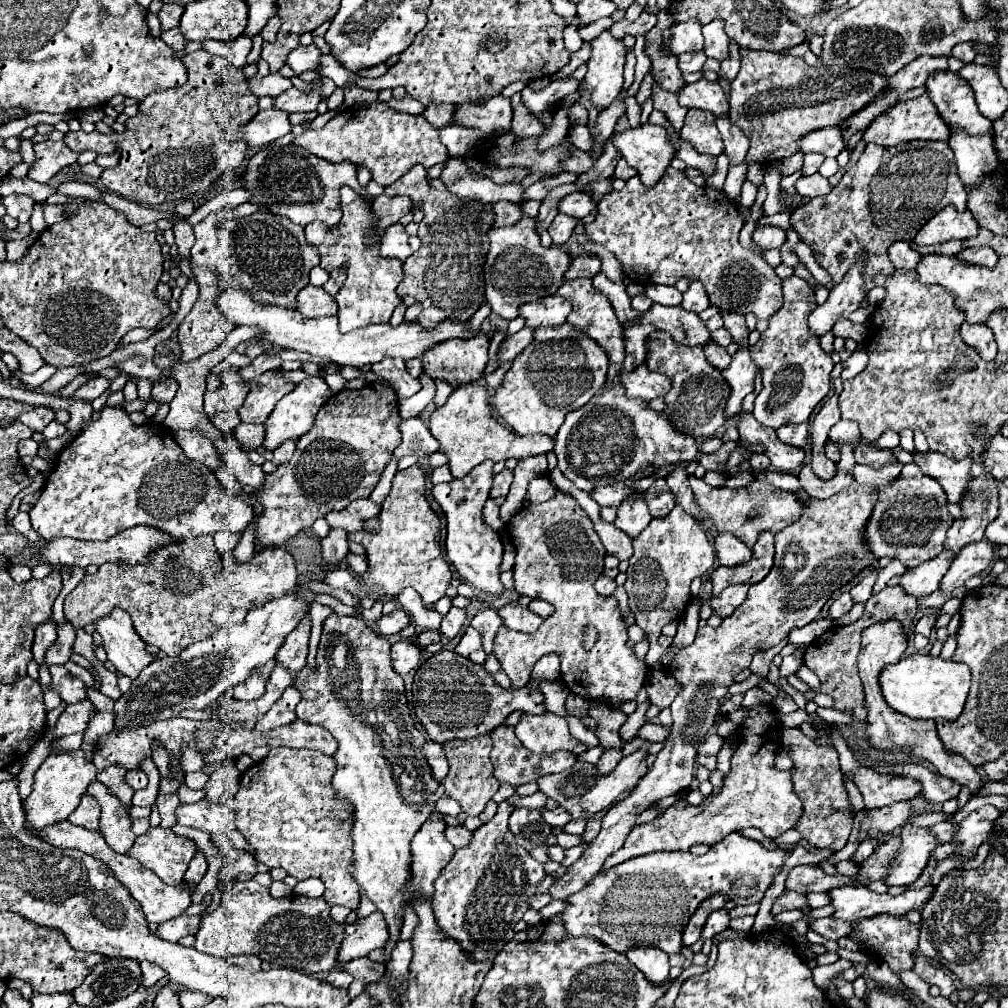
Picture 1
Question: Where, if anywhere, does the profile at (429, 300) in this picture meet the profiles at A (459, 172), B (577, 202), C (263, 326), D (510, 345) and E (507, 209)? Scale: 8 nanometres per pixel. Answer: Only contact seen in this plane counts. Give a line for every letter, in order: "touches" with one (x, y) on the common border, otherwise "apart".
A: touches (466, 199)
B: apart
C: touches (439, 324)
D: apart
E: touches (491, 215)

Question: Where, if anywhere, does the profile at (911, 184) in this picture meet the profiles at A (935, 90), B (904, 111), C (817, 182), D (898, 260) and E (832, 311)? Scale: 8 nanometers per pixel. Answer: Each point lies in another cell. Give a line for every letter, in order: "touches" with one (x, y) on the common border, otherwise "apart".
A: touches (956, 166)
B: touches (905, 142)
C: touches (823, 195)
D: touches (889, 246)
E: touches (862, 273)

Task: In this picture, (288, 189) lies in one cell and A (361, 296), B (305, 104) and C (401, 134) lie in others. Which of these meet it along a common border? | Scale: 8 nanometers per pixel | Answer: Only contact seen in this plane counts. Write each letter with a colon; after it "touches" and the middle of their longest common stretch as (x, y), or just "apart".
A: touches (339, 205)
B: apart
C: touches (322, 157)

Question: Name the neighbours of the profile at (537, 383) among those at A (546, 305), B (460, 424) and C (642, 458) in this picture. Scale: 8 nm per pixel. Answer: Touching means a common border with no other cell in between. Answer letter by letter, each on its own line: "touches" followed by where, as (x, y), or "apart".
A: touches (551, 325)
B: touches (531, 435)
C: touches (576, 409)

